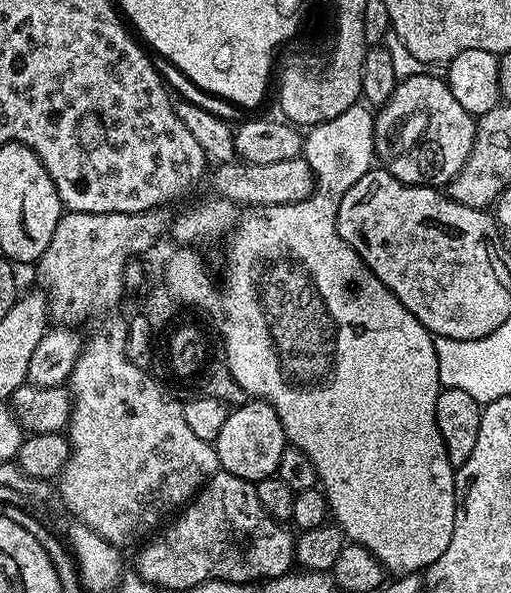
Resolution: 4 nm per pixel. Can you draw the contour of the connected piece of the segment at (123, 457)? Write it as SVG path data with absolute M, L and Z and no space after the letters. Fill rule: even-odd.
M106 317L95 327L94 334L91 337L87 336L85 338L82 353L76 359L76 367L70 372L68 382L68 392L72 402L70 407L70 424L68 426L70 454L66 465L63 466L61 474L56 481L58 493L62 496L63 503L78 516L75 518L81 524L87 525L92 531L96 531L96 535L100 535L108 543L119 547L125 547L125 545L132 544L133 541L139 540L138 542L141 542L143 539L149 538L167 518L177 514L220 469L218 456L213 444L197 437L188 427L188 422L184 420L182 401L179 398L174 398L156 378L149 377L145 373L146 369L143 366L129 360L126 355L126 335L127 326L124 324L124 321L121 321L118 317Z

